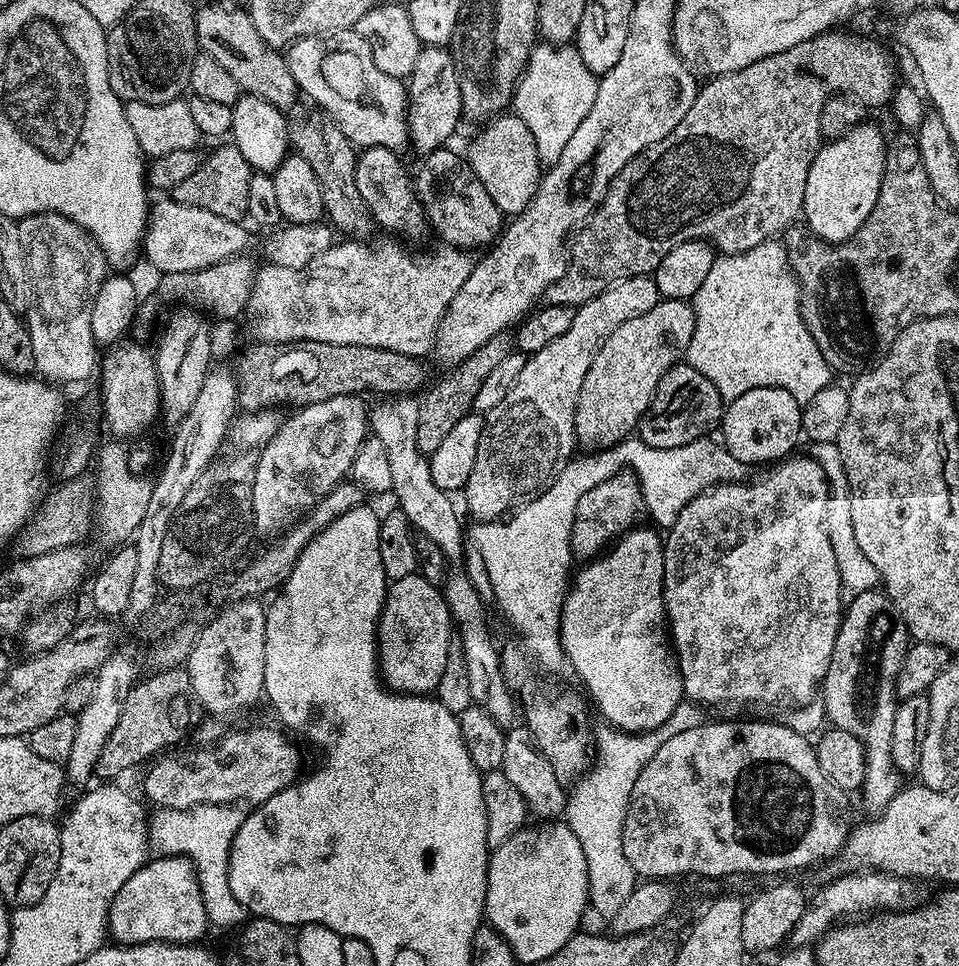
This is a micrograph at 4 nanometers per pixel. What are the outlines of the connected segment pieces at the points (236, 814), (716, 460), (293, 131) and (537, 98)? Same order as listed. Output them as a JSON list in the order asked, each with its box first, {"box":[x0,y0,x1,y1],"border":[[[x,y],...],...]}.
[{"box":[148,804,250,925],"border":[[[195,804],[186,810],[157,807],[155,811],[148,821],[151,847],[161,856],[184,856],[196,867],[206,914],[213,925],[243,925],[250,913],[247,903],[234,898],[234,890],[230,890],[228,855],[234,834],[238,834],[238,826],[244,821],[245,809],[235,804]]]},{"box":[471,438,745,673],"border":[[[629,438],[595,454],[577,455],[569,459],[568,465],[547,490],[515,509],[503,522],[480,522],[473,532],[471,529],[471,543],[473,540],[480,551],[480,560],[484,563],[488,584],[496,595],[497,606],[516,627],[529,657],[545,673],[566,668],[564,647],[560,641],[560,611],[564,594],[570,587],[568,567],[574,563],[569,545],[572,543],[572,523],[578,510],[578,498],[606,482],[606,478],[615,476],[618,470],[630,470],[640,484],[645,511],[649,517],[652,515],[651,523],[661,524],[661,529],[667,530],[676,521],[676,515],[707,488],[745,479],[745,465],[738,463],[719,439],[712,439],[686,442],[686,446],[673,448],[651,448],[639,438]]]},{"box":[288,110,374,242],"border":[[[311,110],[301,116],[292,116],[288,125],[288,138],[295,155],[306,158],[310,167],[318,177],[318,186],[322,186],[322,202],[327,223],[341,237],[361,242],[373,235],[374,221],[372,211],[362,202],[362,194],[358,194],[358,182],[354,182],[356,157],[358,149],[338,130],[338,126],[324,115],[323,111]]]},{"box":[510,42,599,166],"border":[[[540,42],[533,47],[520,81],[516,83],[510,108],[515,116],[526,122],[526,130],[534,136],[541,165],[550,166],[562,158],[566,142],[570,142],[574,130],[582,126],[582,118],[590,114],[599,85],[598,77],[582,62],[574,46]]]}]

